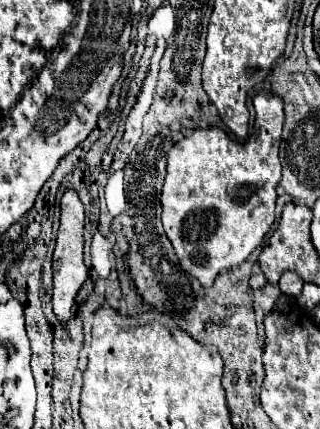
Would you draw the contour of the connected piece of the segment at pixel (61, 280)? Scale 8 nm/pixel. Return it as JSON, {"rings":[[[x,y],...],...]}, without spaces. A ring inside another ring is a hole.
{"rings":[[[68,189],[62,197],[62,211],[60,211],[60,227],[58,227],[58,239],[54,249],[54,261],[52,261],[52,273],[54,273],[54,289],[52,289],[52,309],[62,325],[70,321],[70,311],[74,305],[74,297],[82,283],[88,279],[88,269],[82,259],[84,251],[84,207],[74,189]]]}

